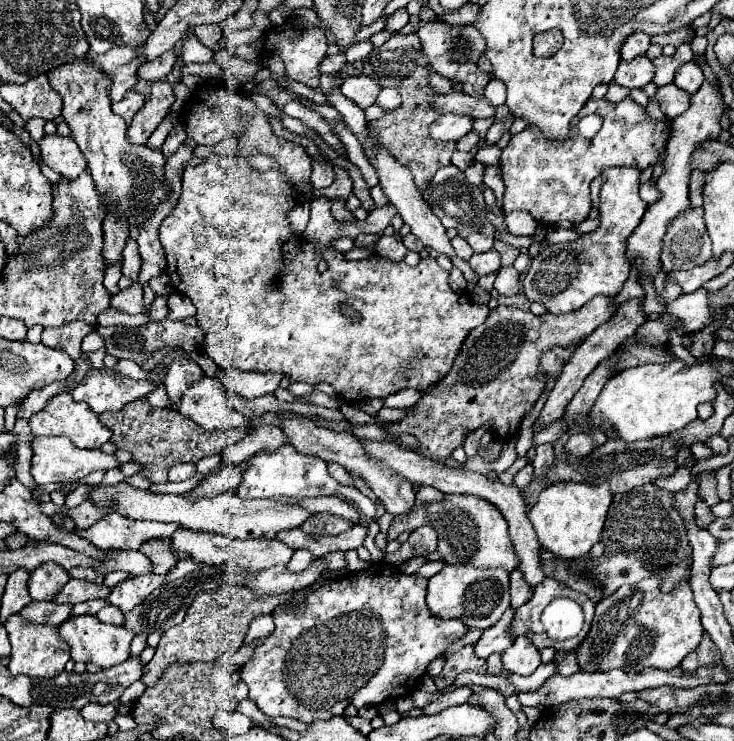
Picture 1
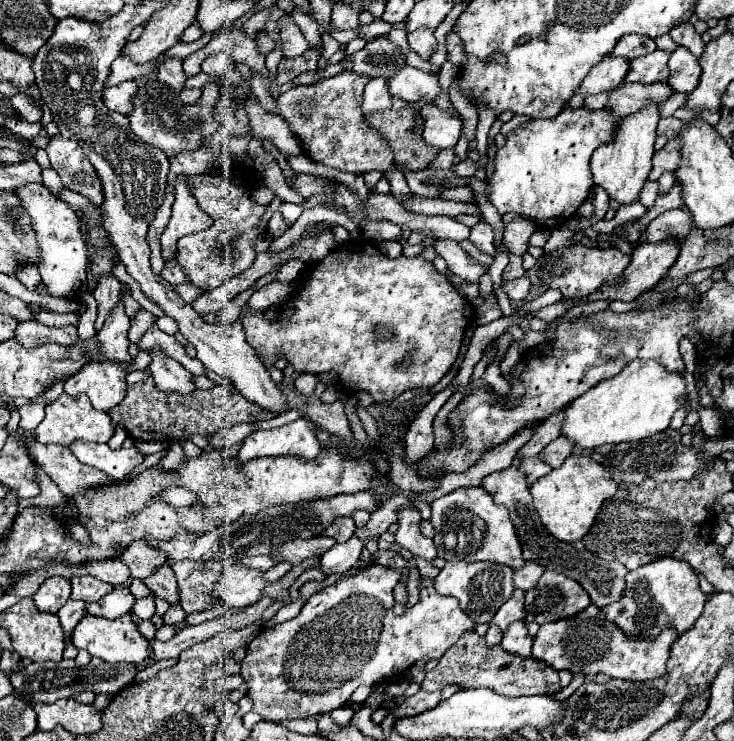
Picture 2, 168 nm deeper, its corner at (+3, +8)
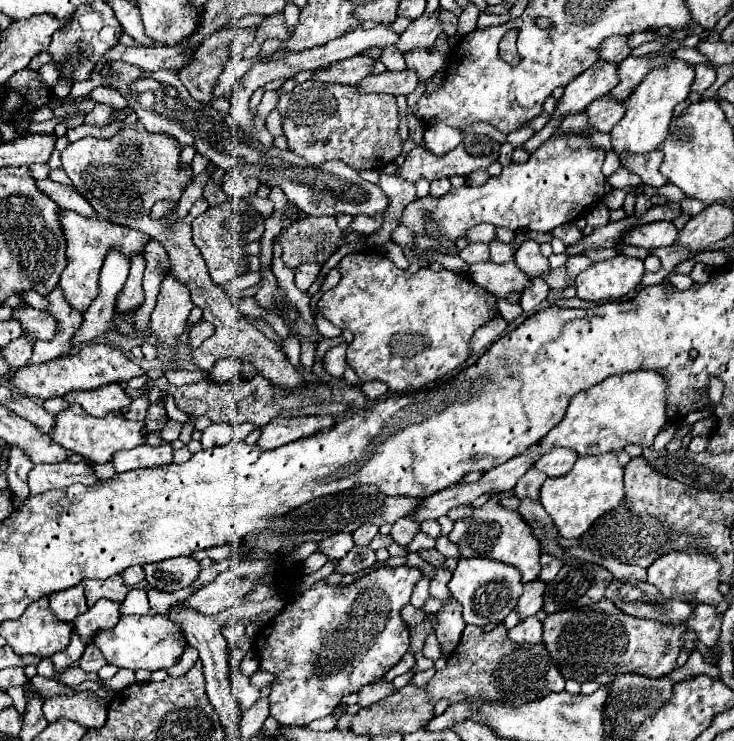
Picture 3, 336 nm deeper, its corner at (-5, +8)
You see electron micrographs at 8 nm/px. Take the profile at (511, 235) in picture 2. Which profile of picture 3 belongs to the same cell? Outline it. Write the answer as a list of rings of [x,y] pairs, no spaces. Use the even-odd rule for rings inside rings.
[[[526,239],[520,249],[516,251],[516,265],[526,273],[530,275],[532,279],[536,277],[544,277],[550,273],[550,265],[548,265],[548,259],[540,253],[540,245],[532,239]]]

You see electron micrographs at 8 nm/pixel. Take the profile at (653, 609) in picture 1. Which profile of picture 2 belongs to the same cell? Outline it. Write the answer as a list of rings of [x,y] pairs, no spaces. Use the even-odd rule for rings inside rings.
[[[658,559],[654,563],[642,565],[636,571],[626,575],[626,587],[622,599],[610,603],[608,607],[600,607],[606,621],[614,623],[624,635],[634,639],[656,639],[662,631],[674,627],[678,637],[692,629],[700,611],[704,609],[706,595],[698,585],[698,575],[688,567],[688,563],[680,563],[676,559]]]

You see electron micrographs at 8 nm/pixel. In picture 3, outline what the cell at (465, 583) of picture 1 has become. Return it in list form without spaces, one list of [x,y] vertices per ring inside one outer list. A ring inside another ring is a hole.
[[[486,557],[458,559],[458,567],[448,583],[452,597],[464,607],[464,621],[470,625],[484,627],[486,623],[502,623],[504,617],[516,607],[522,595],[520,571],[502,561],[492,561]]]

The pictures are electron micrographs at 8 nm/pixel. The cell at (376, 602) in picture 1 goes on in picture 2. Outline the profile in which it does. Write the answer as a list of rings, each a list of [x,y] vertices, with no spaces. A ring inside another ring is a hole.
[[[370,565],[356,575],[340,577],[334,585],[314,593],[298,617],[284,621],[282,625],[274,625],[268,631],[258,633],[258,637],[248,643],[246,657],[240,663],[240,675],[248,683],[248,697],[254,701],[254,713],[258,713],[264,721],[280,721],[280,719],[304,719],[320,713],[330,713],[350,699],[350,695],[360,685],[378,684],[382,679],[403,677],[416,661],[440,659],[446,649],[450,649],[464,631],[472,631],[472,619],[458,609],[456,599],[442,597],[432,591],[432,579],[420,577],[420,599],[414,607],[406,609],[402,615],[394,615],[394,587],[400,581],[400,573],[392,567]]]

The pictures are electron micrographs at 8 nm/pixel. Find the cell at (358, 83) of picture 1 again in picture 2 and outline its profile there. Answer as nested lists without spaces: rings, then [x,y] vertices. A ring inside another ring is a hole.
[[[344,71],[336,77],[322,79],[306,87],[294,87],[280,95],[278,111],[288,121],[292,133],[300,139],[312,161],[356,175],[372,169],[386,171],[394,165],[392,151],[384,147],[384,139],[380,139],[380,135],[376,135],[362,117],[360,103],[368,81],[368,75]]]

